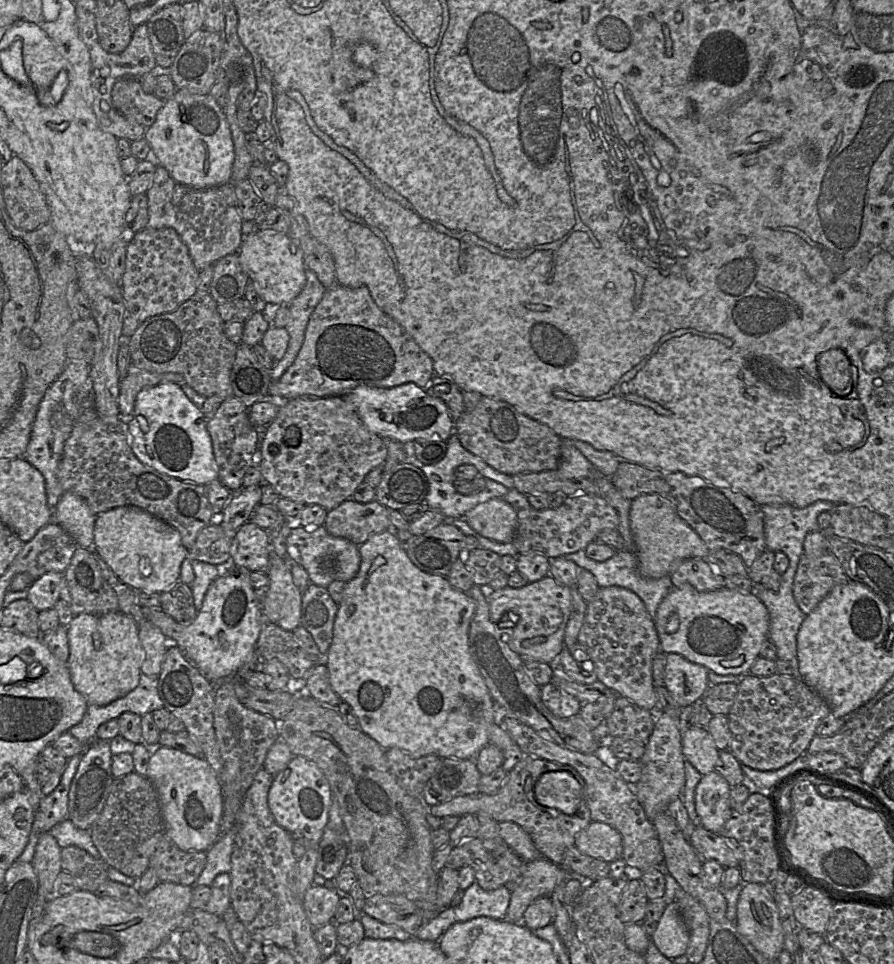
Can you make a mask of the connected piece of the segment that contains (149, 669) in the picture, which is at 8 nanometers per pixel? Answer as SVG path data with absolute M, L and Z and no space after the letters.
M150 621L139 624L138 635L144 649L141 673L148 676L159 676L166 652L166 637L161 630Z

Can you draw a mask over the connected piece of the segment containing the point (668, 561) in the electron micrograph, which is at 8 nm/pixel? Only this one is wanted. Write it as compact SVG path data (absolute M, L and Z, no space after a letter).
M647 494L631 501L629 524L639 572L652 579L671 575L682 560L707 559L709 549L700 536L677 514L674 505L658 494Z

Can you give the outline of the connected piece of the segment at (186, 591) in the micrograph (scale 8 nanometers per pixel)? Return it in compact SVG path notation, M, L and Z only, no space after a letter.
M180 581L171 590L160 593L160 600L161 610L182 625L191 624L198 614L190 586Z

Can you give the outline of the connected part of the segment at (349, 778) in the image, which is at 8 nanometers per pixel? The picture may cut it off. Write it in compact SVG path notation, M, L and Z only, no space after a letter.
M312 696L295 699L293 709L285 716L283 720L275 720L275 723L279 734L286 741L291 752L294 755L304 756L314 761L326 776L331 788L331 798L335 797L338 800L341 816L347 829L348 864L350 864L353 868L353 871L357 877L357 884L362 888L366 897L374 894L401 894L404 895L408 900L414 902L416 906L422 911L422 924L427 923L433 919L439 912L437 911L438 873L435 872L432 867L432 857L435 850L431 842L432 829L426 821L426 811L422 802L408 794L396 781L395 776L388 766L385 750L376 740L361 731L360 728L351 728L339 713L337 706L320 702Z

